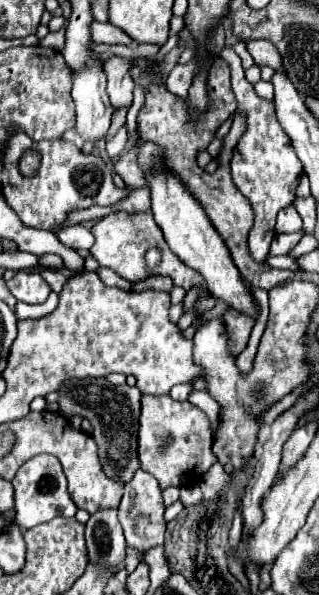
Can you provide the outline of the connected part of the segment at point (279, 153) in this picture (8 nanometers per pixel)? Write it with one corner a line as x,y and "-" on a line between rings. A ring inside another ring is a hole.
224,48
222,58
230,64
232,90
238,100
238,112
246,112
248,116
248,128
232,152
230,174
232,174
234,186
252,202
256,218
254,218
254,228
250,230
248,242
250,242
250,254
262,262
266,260
270,242
274,238
274,224
276,224
278,210
294,202
294,192
302,176
302,162
298,160
288,134
282,130
282,126
276,120
274,102
270,100
266,102
264,98
260,98
254,92
254,86
244,78
240,56
232,48

